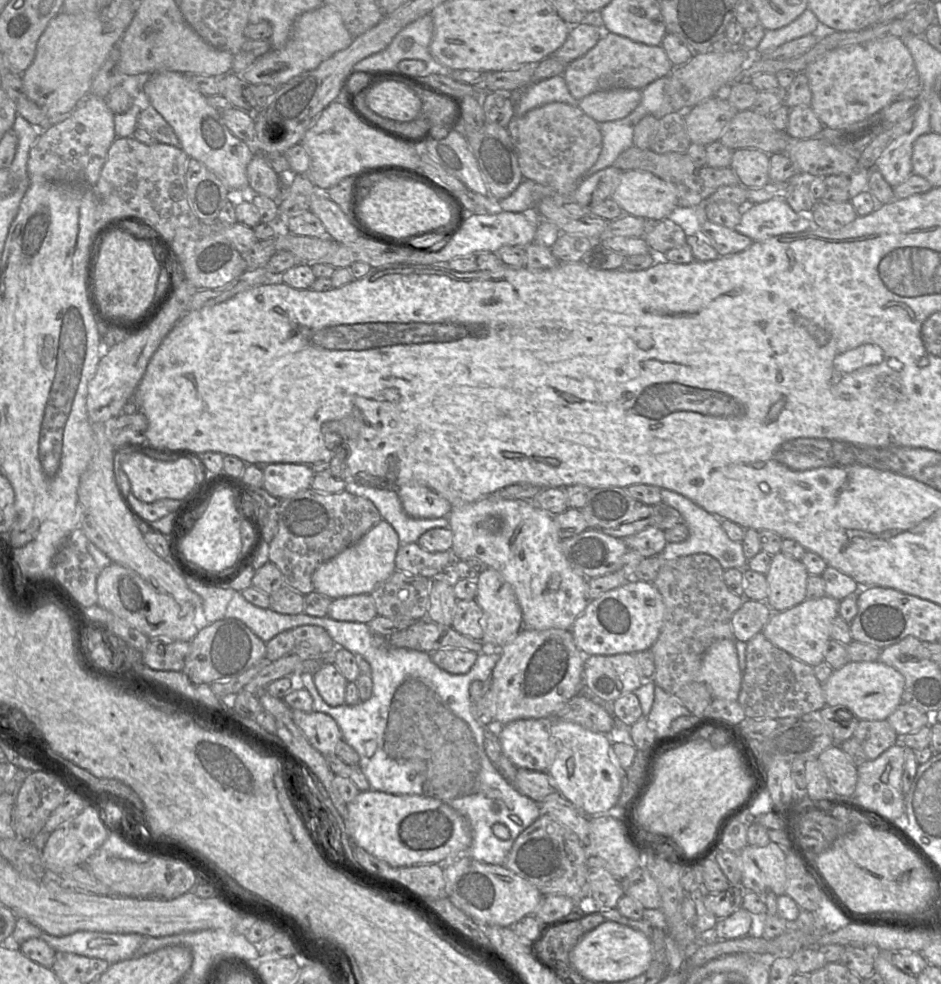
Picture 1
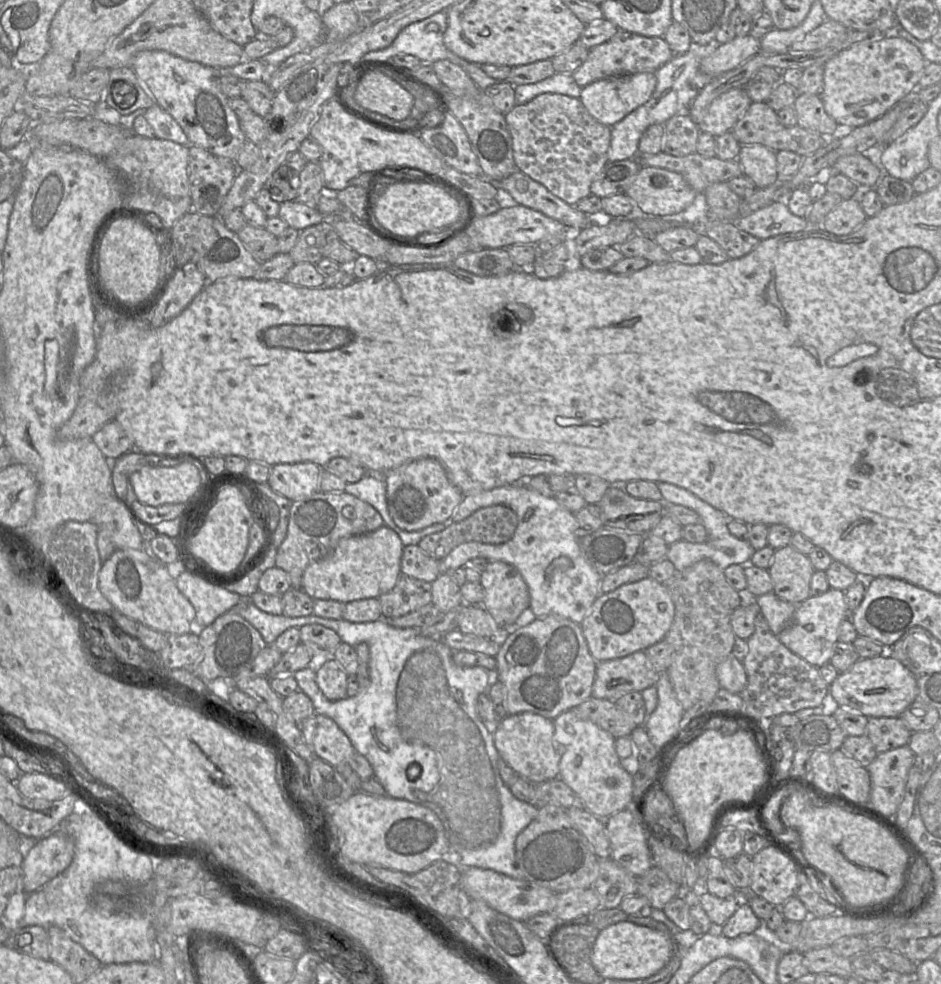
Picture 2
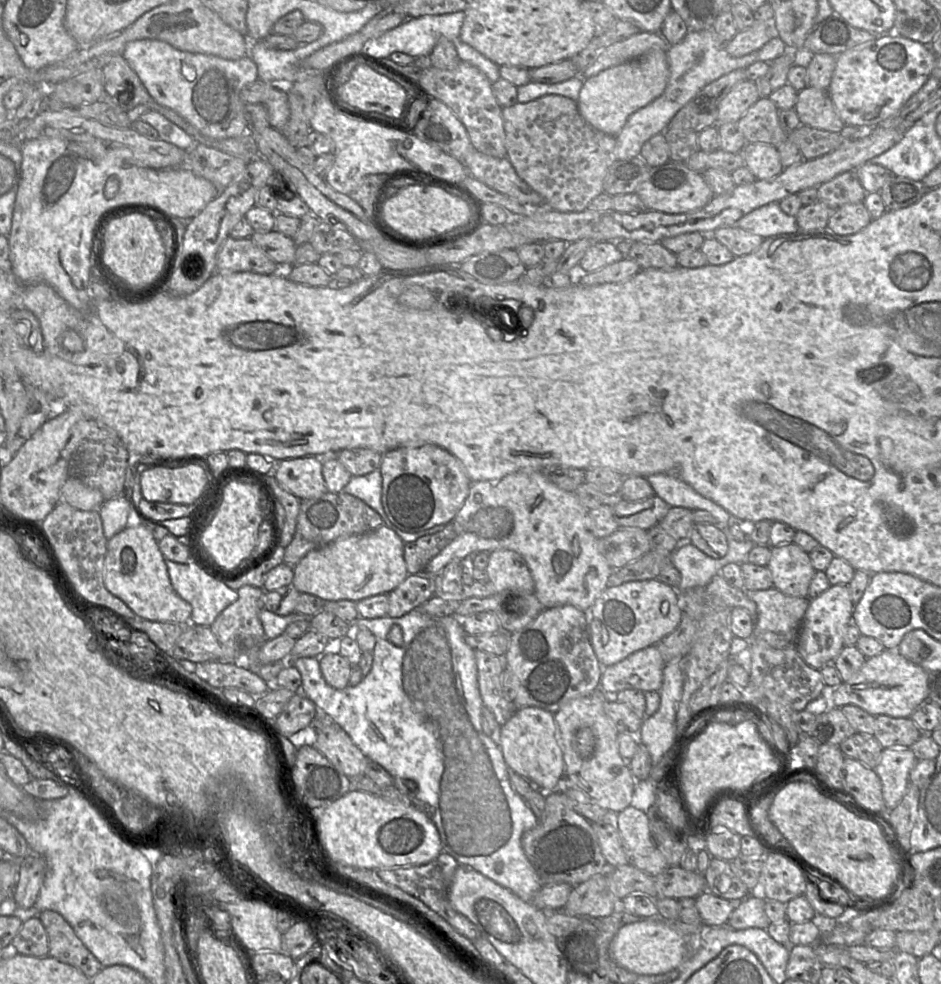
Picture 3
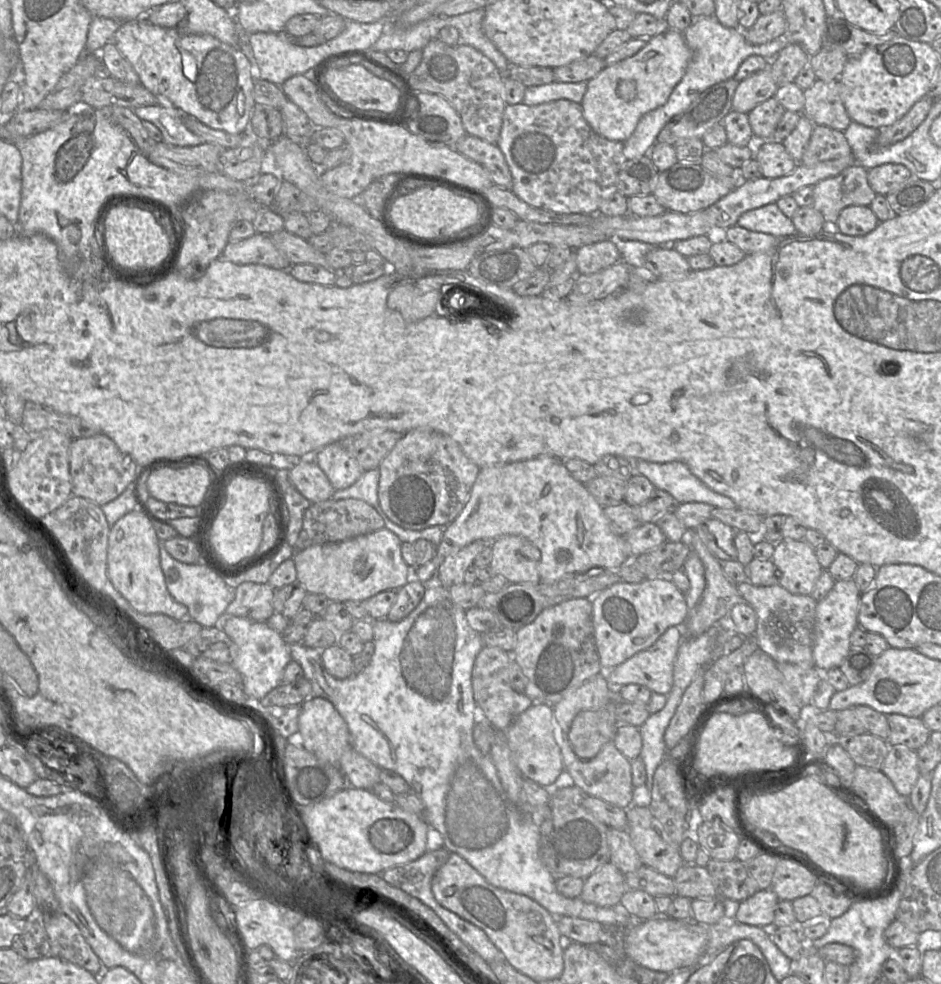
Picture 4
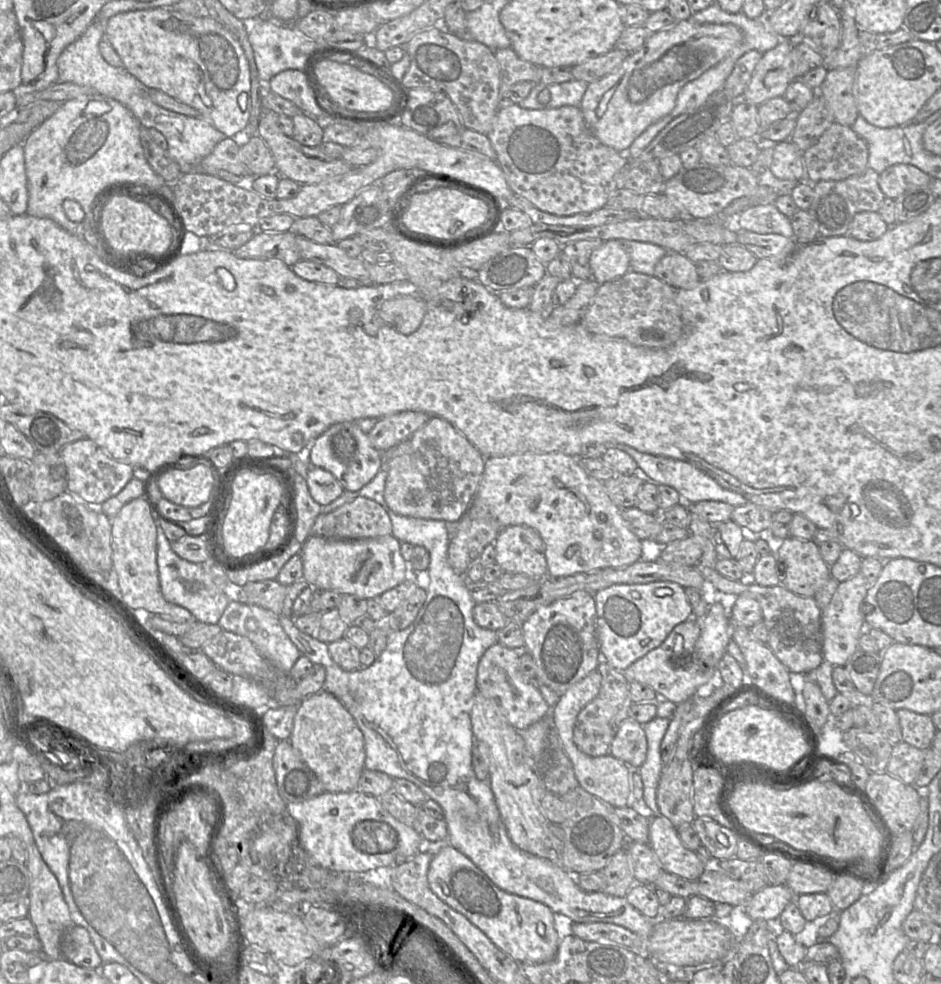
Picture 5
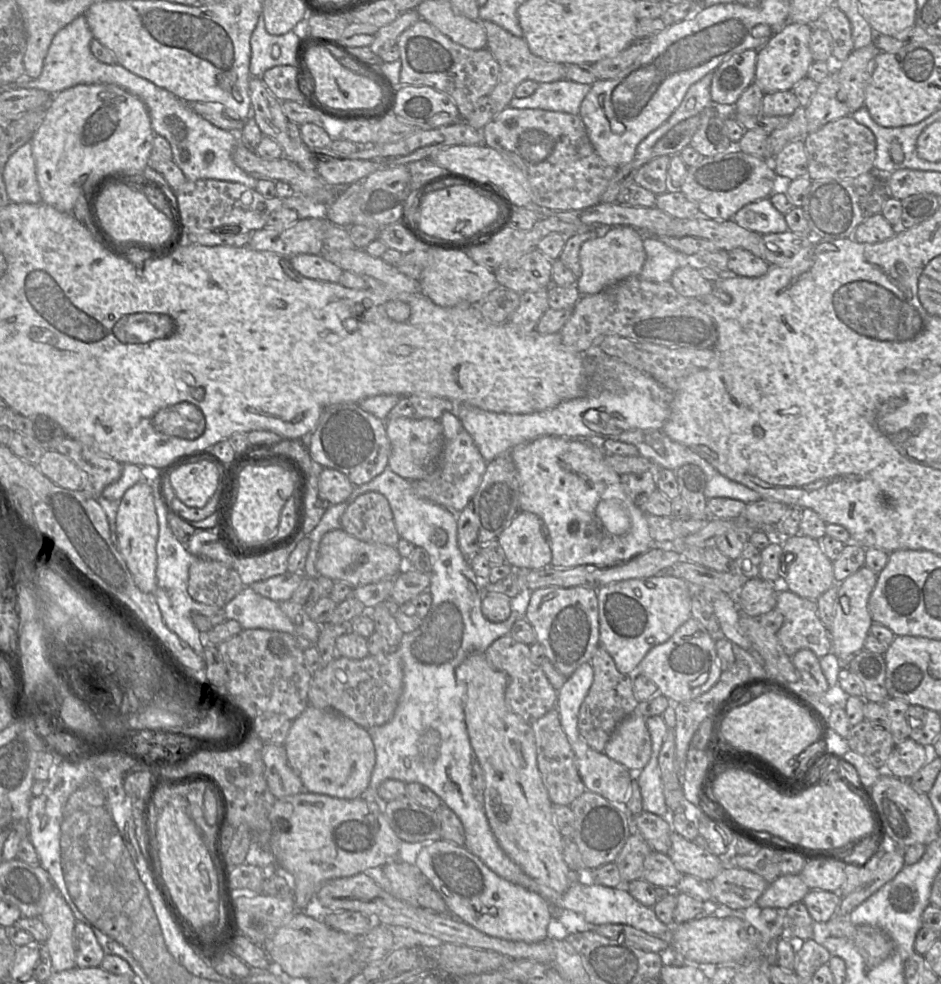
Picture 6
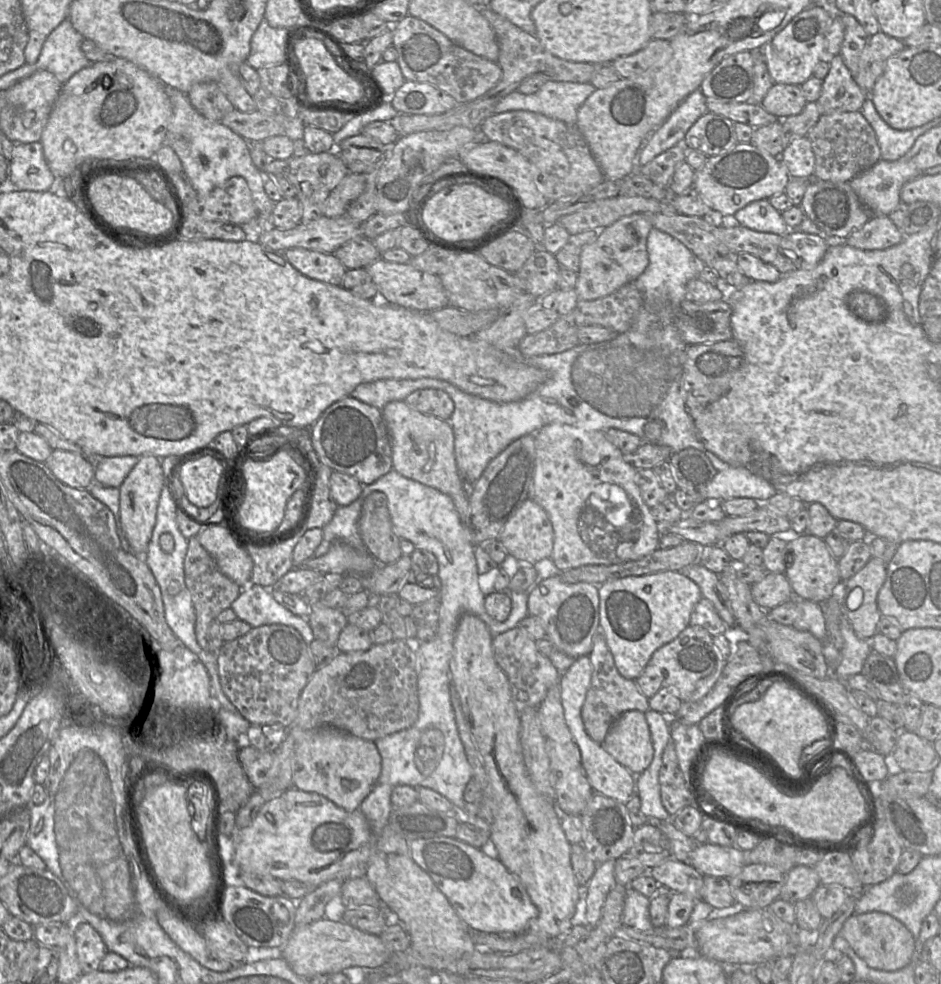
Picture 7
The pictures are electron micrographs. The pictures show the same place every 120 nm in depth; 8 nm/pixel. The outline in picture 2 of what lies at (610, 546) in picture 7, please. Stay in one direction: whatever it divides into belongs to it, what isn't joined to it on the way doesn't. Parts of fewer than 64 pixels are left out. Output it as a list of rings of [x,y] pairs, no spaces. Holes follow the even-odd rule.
[[[524,484],[505,485],[491,490],[465,494],[450,521],[460,522],[467,517],[482,518],[482,527],[478,528],[479,537],[456,546],[440,561],[441,573],[465,567],[474,558],[488,561],[502,561],[514,566],[524,578],[530,594],[530,609],[536,618],[557,615],[580,624],[589,613],[600,590],[601,575],[583,557],[579,538],[575,534],[576,518],[553,497],[546,497]]]

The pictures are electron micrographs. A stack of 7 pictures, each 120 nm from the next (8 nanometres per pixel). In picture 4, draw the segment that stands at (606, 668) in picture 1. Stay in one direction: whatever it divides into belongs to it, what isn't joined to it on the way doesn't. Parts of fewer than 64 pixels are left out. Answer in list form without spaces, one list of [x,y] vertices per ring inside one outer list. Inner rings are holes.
[[[682,626],[668,628],[652,646],[636,653],[622,664],[607,671],[608,682],[613,688],[620,688],[627,684],[639,684],[647,687],[653,693],[667,695],[673,686],[674,662],[683,639]]]

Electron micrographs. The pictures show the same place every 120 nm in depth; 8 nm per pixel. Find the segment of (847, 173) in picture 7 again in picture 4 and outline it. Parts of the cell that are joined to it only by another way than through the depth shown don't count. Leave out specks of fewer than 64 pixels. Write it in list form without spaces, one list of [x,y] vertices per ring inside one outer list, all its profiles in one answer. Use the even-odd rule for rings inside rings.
[[[816,125],[800,164],[811,167],[821,162],[849,155],[853,154],[843,131]]]

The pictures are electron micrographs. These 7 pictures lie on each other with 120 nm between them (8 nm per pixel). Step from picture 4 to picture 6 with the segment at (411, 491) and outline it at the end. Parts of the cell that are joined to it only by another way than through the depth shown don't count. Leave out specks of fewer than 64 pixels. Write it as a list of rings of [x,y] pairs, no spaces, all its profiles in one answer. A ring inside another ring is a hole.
[[[456,405],[455,410],[450,412],[445,412],[439,419],[443,427],[443,450],[439,458],[439,465],[437,469],[427,478],[411,481],[414,493],[422,499],[426,499],[433,503],[436,503],[444,508],[450,510],[451,512],[458,514],[460,513],[474,496],[477,488],[480,485],[482,476],[486,470],[487,462],[484,460],[480,454],[478,448],[476,447],[472,437],[463,427],[461,421],[456,415]]]

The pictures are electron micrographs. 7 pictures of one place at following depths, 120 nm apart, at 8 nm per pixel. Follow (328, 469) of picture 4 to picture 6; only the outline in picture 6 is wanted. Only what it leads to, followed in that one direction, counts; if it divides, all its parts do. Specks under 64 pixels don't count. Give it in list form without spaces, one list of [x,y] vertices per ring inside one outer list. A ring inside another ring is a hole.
[[[340,403],[325,408],[316,428],[307,437],[306,446],[316,463],[345,474],[354,486],[368,483],[382,473],[390,455],[385,421],[364,411],[358,403]]]

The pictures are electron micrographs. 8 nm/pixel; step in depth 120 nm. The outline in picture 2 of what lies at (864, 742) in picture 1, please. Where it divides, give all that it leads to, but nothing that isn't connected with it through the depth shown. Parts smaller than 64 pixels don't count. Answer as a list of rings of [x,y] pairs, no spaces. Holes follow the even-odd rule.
[[[900,717],[868,718],[866,735],[878,753],[908,745],[912,731]]]

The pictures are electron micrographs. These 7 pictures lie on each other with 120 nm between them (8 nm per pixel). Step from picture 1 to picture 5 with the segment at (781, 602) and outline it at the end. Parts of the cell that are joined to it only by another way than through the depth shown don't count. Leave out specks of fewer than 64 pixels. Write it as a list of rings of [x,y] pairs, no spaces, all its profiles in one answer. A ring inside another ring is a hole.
[[[789,536],[776,543],[774,554],[785,564],[785,577],[781,584],[799,596],[813,597],[831,577],[830,566],[812,539]]]

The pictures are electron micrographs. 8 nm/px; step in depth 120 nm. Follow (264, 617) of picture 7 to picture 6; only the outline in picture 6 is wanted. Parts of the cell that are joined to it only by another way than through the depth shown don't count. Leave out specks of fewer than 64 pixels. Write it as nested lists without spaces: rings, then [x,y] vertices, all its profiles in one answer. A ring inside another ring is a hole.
[[[251,586],[243,589],[224,607],[226,620],[237,621],[243,630],[264,629],[286,632],[294,637],[301,649],[312,644],[296,633],[291,620],[277,602],[256,593]]]

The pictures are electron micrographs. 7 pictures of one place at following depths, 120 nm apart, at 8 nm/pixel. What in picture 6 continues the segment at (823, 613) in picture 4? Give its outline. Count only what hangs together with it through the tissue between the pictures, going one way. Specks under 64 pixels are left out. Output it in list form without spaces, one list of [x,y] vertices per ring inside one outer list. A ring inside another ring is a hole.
[[[862,566],[854,574],[838,583],[835,616],[829,634],[832,641],[832,652],[841,661],[848,661],[853,655],[864,649],[864,641],[870,634],[869,630],[874,622],[868,609],[868,600],[877,578],[876,573],[867,566]]]

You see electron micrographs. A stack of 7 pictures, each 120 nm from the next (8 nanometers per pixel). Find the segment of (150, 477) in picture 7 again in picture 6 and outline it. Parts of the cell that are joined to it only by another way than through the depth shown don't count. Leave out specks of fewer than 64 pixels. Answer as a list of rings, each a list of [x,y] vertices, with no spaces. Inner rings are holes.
[[[141,480],[128,488],[119,502],[116,516],[118,551],[124,558],[136,586],[145,593],[156,591],[156,543],[158,519],[151,483]]]

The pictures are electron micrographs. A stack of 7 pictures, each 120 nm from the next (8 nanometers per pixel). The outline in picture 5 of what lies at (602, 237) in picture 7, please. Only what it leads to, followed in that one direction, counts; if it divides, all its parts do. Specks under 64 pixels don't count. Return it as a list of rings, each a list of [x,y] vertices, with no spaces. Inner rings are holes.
[[[613,239],[604,241],[590,255],[591,279],[599,285],[623,276],[630,270],[630,258],[624,241]]]

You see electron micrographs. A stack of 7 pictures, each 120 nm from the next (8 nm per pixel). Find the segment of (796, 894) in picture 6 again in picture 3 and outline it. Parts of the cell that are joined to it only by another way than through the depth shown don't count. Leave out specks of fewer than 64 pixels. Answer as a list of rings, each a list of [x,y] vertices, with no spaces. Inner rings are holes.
[[[751,893],[732,911],[727,925],[735,930],[767,929],[770,921],[765,913],[765,900],[760,893]]]

